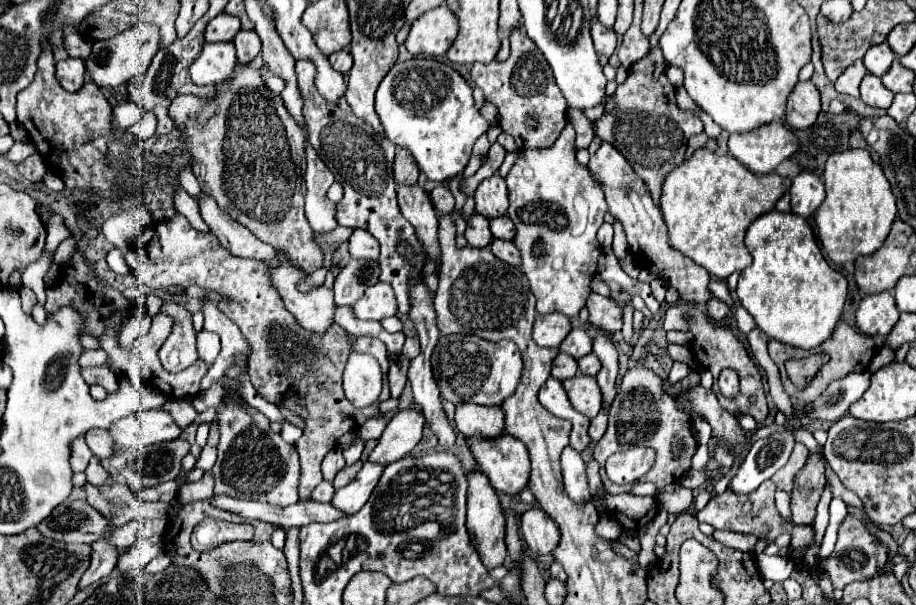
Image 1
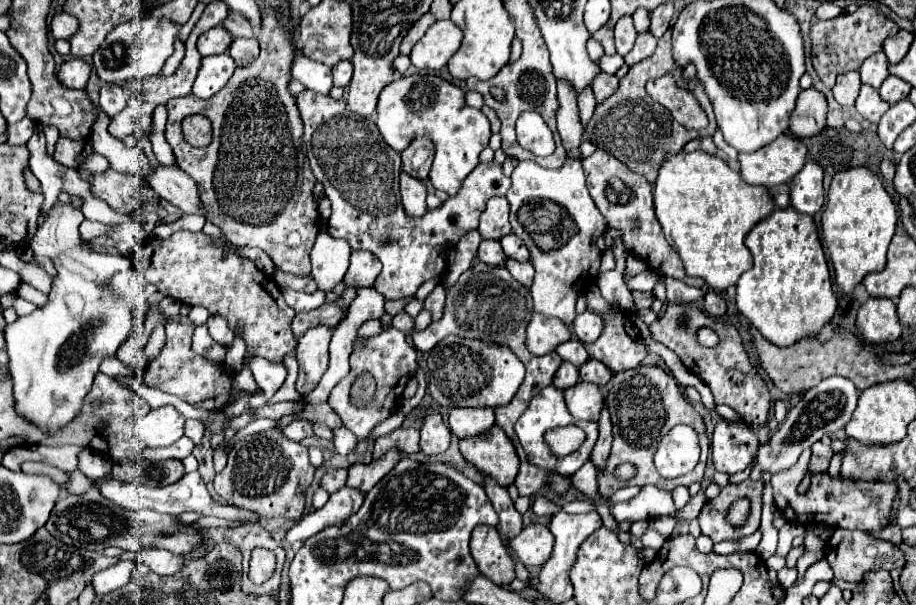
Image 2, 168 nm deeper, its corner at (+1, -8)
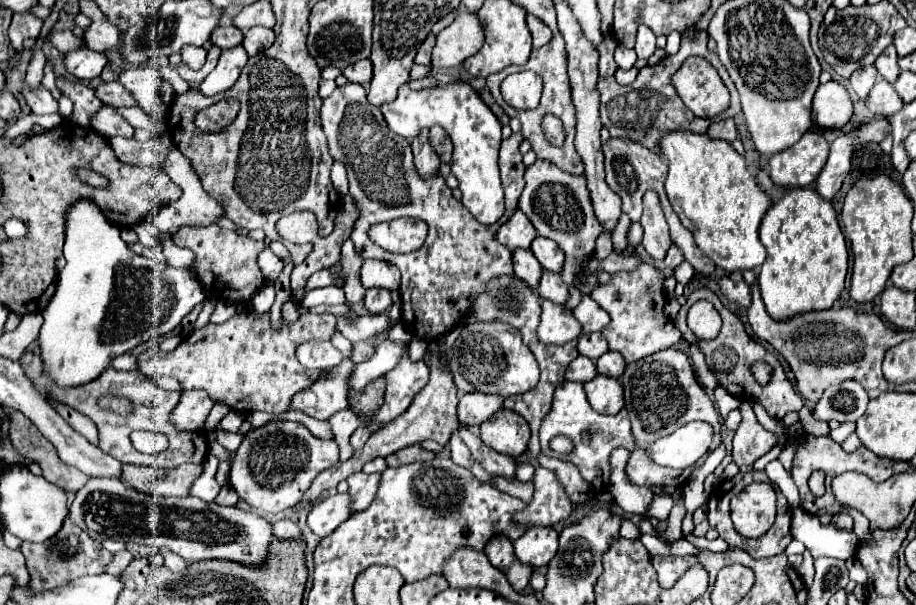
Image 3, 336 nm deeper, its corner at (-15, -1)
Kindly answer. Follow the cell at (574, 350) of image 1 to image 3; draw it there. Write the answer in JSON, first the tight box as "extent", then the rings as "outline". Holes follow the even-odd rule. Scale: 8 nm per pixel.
{"extent":[578,332,608,362],"outline":[[[600,332],[584,334],[584,336],[578,338],[578,352],[596,362],[604,352],[608,352],[608,344],[606,344],[606,340],[602,338]]]}

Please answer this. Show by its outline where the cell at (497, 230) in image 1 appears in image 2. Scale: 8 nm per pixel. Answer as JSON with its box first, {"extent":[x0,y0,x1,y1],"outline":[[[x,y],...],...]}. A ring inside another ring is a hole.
{"extent":[500,233,530,261],"outline":[[[510,233],[508,237],[502,237],[502,239],[500,239],[500,245],[502,245],[506,257],[516,259],[516,261],[530,261],[530,251],[528,251],[528,247],[526,247],[524,241],[522,241],[520,237],[516,237],[514,233]]]}

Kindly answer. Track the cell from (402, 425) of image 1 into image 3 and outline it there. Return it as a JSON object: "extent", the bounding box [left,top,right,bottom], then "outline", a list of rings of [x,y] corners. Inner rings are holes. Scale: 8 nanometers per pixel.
{"extent":[348,472,382,510],"outline":[[[356,472],[352,476],[348,476],[348,486],[350,486],[350,496],[352,496],[352,510],[364,510],[376,496],[376,490],[380,486],[380,478],[382,474],[364,474],[364,472]]]}

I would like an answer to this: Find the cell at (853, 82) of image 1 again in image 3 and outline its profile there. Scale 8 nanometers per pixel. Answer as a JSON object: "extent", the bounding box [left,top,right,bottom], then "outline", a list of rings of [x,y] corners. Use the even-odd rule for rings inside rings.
{"extent":[850,66,878,100],"outline":[[[864,66],[850,76],[850,84],[852,84],[852,88],[854,88],[854,92],[858,94],[860,100],[868,98],[868,92],[872,90],[876,78],[878,78],[878,72],[876,72],[874,66]]]}

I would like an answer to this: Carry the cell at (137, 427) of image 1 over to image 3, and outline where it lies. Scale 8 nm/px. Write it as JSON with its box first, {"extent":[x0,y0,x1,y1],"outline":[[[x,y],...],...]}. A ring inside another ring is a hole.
{"extent":[170,390,214,432],"outline":[[[186,390],[180,396],[180,402],[170,414],[170,422],[180,432],[200,432],[204,430],[206,418],[214,402],[204,390]]]}

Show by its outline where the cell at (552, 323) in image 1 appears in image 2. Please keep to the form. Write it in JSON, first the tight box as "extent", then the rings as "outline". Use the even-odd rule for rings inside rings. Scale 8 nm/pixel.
{"extent":[526,313,572,355],"outline":[[[534,313],[526,329],[526,349],[534,355],[546,355],[570,337],[572,333],[568,325],[564,325],[560,319]]]}

